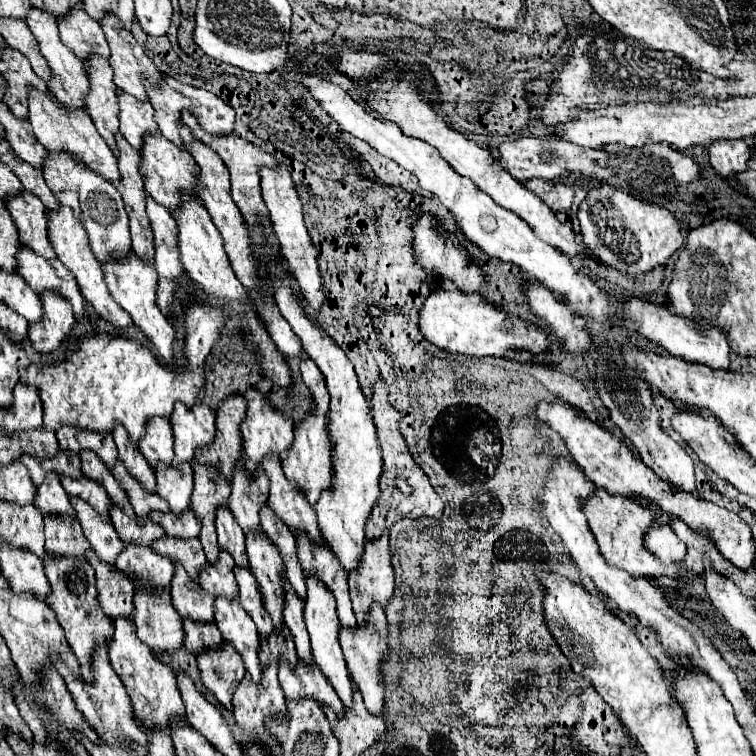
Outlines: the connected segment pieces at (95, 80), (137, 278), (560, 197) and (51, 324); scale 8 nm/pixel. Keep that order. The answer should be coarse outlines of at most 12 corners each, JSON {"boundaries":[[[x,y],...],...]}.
{"boundaries":[[[90,60],[88,114],[118,158],[114,70]],[[134,254],[104,268],[112,298],[174,364],[174,328],[156,304],[158,274]],[[530,180],[524,184],[548,206],[568,210],[574,188],[558,182]],[[46,292],[46,320],[30,328],[38,354],[66,342],[76,320],[62,296]]]}

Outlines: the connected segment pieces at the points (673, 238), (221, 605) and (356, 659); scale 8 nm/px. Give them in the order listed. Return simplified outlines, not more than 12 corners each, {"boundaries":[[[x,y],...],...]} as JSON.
{"boundaries":[[[614,186],[578,206],[592,258],[628,274],[684,244],[666,208]],[[218,598],[214,620],[260,684],[260,636],[238,598]],[[382,608],[358,632],[340,630],[340,646],[366,708],[386,718]]]}

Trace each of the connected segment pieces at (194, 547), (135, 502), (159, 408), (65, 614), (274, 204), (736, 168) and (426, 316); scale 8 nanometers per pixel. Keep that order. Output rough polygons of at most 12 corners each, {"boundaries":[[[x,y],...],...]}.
{"boundaries":[[[164,536],[152,548],[198,580],[206,566],[200,540]],[[118,460],[112,474],[128,494],[138,518],[146,520],[152,510],[168,512],[158,494],[146,492],[126,476]],[[186,312],[186,370],[148,348],[84,336],[68,358],[30,364],[42,428],[132,446],[176,400],[194,406],[226,314]],[[44,558],[54,608],[82,678],[112,642],[88,562]],[[284,164],[262,168],[262,196],[304,300],[324,302],[316,248]],[[744,140],[714,142],[712,168],[728,178],[744,172],[750,148]],[[480,294],[424,300],[418,326],[450,354],[548,348],[546,332]]]}

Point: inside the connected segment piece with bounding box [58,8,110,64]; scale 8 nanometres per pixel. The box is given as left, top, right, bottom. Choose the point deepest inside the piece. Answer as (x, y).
(81, 34)

